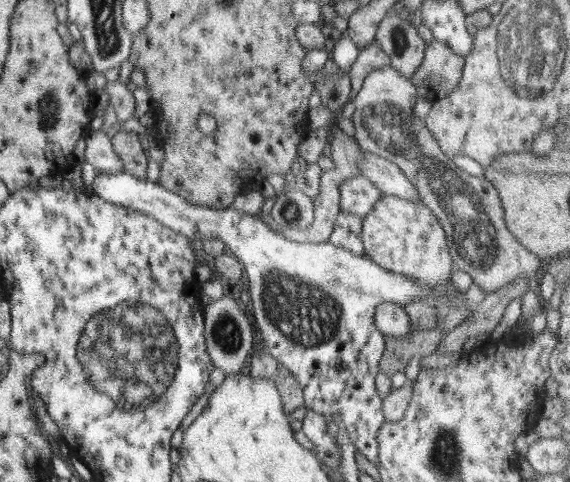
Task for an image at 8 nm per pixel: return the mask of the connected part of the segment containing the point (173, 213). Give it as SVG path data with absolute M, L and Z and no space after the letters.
M124 171L114 174L98 173L91 188L91 192L106 202L158 219L168 229L190 240L202 242L204 238L220 239L246 270L247 291L251 294L247 309L253 325L260 329L262 340L265 342L263 348L297 379L303 389L305 406L322 415L342 415L344 424L350 429L351 441L356 452L362 454L374 466L378 466L378 432L385 422L385 416L383 400L380 399L374 379L380 371L380 358L383 357L386 336L374 325L376 306L382 302L408 304L431 296L451 300L453 306L447 311L456 307L468 309L461 299L462 292L459 292L450 280L435 287L421 286L413 278L384 270L384 267L378 266L368 256L358 256L349 250L334 246L329 241L316 244L302 242L297 235L294 237L280 235L267 227L260 215L238 212L232 206L226 208L198 206L166 190L159 183L132 176Z

